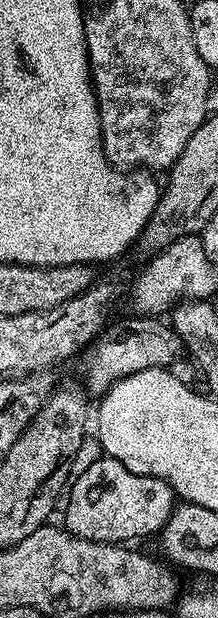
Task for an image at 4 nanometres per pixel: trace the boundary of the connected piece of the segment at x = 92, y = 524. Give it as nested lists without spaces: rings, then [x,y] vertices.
[[[106,457],[93,461],[89,469],[78,472],[70,480],[65,503],[66,499],[62,522],[75,538],[120,545],[131,541],[127,539],[162,532],[177,506],[175,490],[164,479],[138,475],[125,469],[121,461]]]

